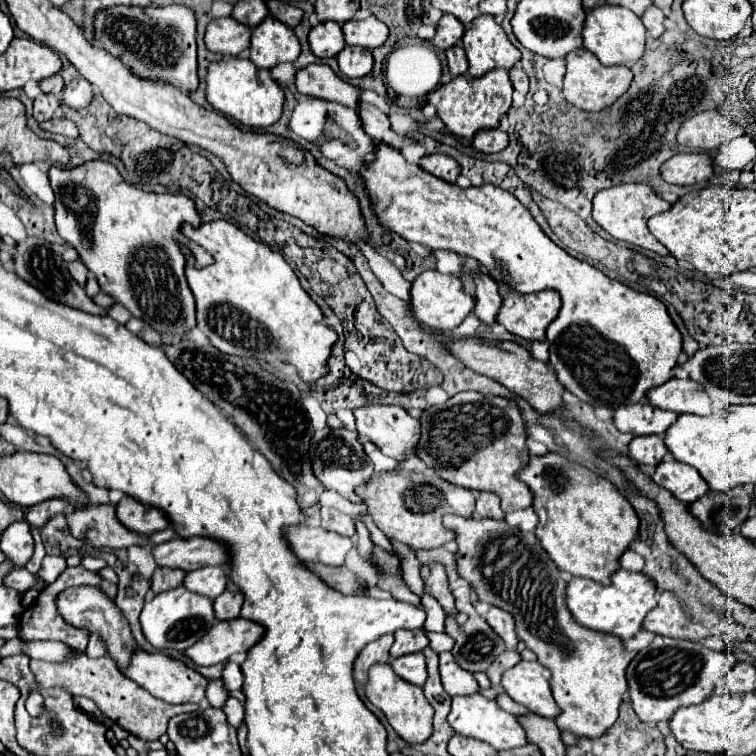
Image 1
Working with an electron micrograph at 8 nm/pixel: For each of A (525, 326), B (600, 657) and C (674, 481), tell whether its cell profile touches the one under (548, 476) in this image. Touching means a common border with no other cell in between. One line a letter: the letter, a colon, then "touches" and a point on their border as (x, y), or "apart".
A: apart
B: touches (547, 553)
C: apart

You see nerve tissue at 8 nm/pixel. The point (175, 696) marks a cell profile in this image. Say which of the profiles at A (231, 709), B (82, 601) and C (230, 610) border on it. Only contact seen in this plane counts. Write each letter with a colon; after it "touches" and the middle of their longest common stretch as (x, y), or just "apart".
A: apart
B: touches (129, 659)
C: apart

